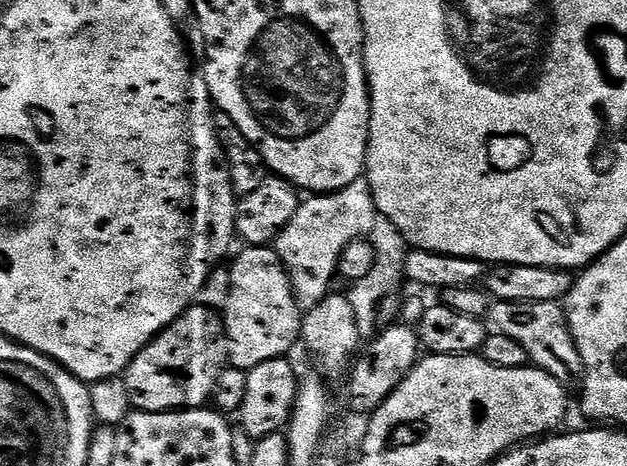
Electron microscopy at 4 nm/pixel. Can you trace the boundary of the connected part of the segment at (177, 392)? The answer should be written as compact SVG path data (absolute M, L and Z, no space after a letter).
M194 306L139 353L123 373L133 408L142 412L175 412L203 408L210 402L221 375L231 364L224 319L216 311Z

